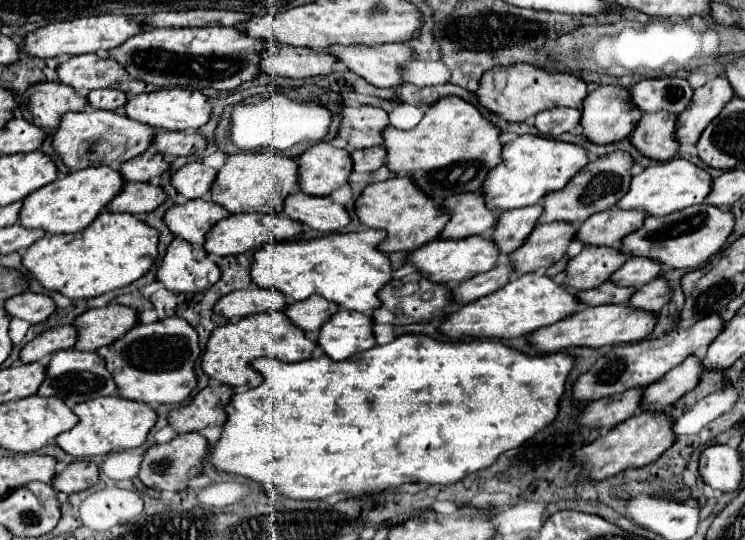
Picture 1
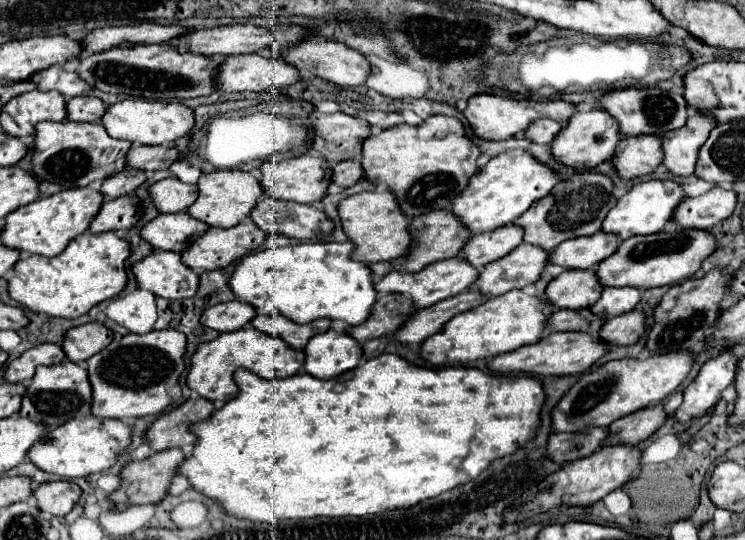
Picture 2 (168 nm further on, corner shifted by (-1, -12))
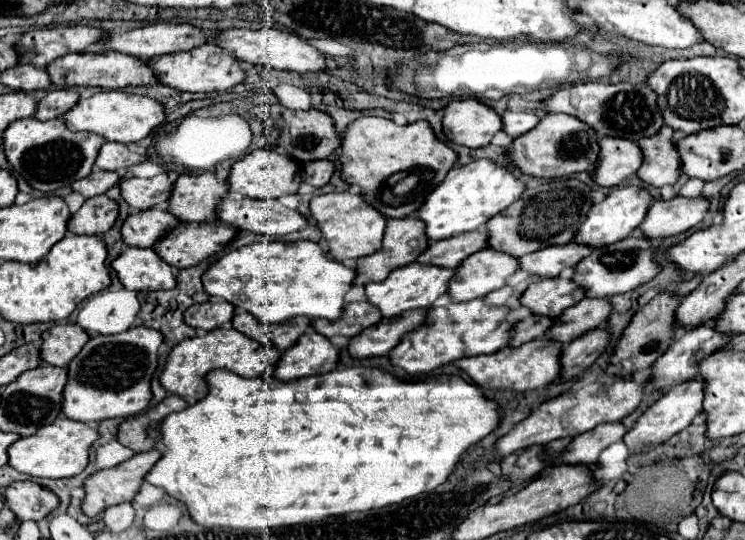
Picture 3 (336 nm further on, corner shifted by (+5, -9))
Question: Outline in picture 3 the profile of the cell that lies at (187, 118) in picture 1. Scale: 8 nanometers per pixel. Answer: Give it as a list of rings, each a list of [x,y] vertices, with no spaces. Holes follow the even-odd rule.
[[[98,91],[92,97],[80,99],[74,109],[62,115],[70,131],[90,131],[104,137],[104,143],[122,143],[128,147],[132,141],[148,137],[166,119],[164,107],[144,95],[130,95],[126,91]]]

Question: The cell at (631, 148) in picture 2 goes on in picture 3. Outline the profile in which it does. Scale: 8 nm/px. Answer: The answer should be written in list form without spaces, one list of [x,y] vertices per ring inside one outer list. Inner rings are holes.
[[[602,137],[598,145],[600,153],[594,169],[594,181],[602,187],[618,187],[642,165],[642,151],[634,141]]]

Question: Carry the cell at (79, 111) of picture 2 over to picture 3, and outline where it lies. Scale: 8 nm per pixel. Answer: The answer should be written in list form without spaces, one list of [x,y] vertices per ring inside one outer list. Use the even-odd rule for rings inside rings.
[[[52,89],[38,101],[38,109],[36,109],[34,117],[40,119],[40,121],[56,119],[62,113],[66,113],[68,109],[72,109],[76,103],[78,103],[76,91],[72,91],[72,89]]]

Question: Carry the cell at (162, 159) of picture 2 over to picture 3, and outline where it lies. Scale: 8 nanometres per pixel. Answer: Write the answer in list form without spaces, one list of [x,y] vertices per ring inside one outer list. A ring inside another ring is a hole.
[[[104,143],[102,149],[98,151],[94,165],[98,169],[104,169],[104,171],[124,173],[130,165],[136,165],[136,163],[142,163],[142,161],[146,161],[144,155],[128,151],[128,147],[122,145],[122,143]]]

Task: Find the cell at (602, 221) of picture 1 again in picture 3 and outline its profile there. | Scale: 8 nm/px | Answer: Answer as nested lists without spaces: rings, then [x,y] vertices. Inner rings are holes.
[[[568,243],[568,245],[556,245],[546,247],[536,253],[524,255],[518,259],[520,269],[528,271],[538,277],[558,277],[564,269],[576,267],[578,261],[582,261],[586,255],[592,253],[592,247]]]

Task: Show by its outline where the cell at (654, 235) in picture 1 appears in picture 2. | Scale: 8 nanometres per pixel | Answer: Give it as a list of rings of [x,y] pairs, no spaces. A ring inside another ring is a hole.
[[[670,222],[666,228],[652,236],[632,236],[632,240],[624,240],[612,256],[600,262],[596,274],[602,286],[634,286],[640,290],[668,286],[692,278],[714,250],[716,238],[708,230],[682,228],[680,224]]]

